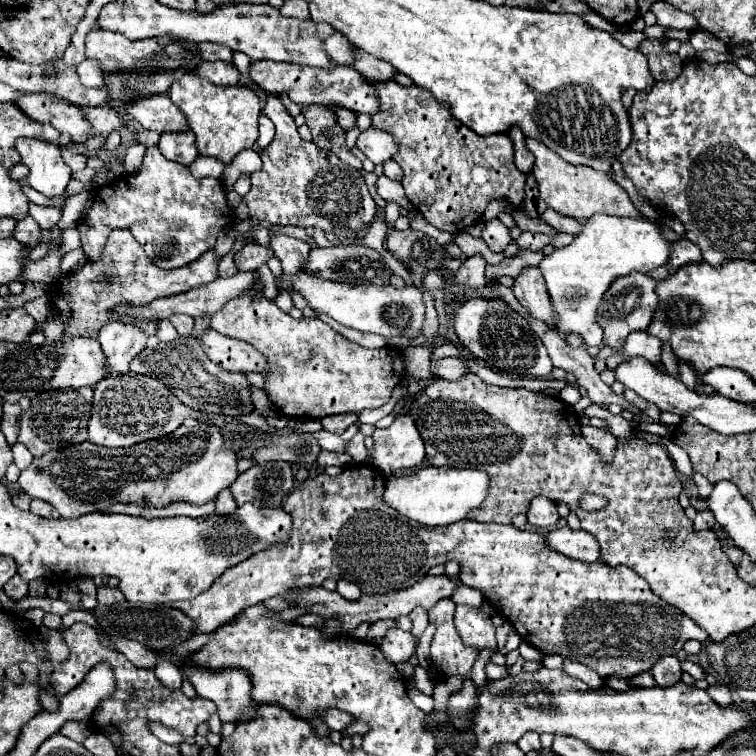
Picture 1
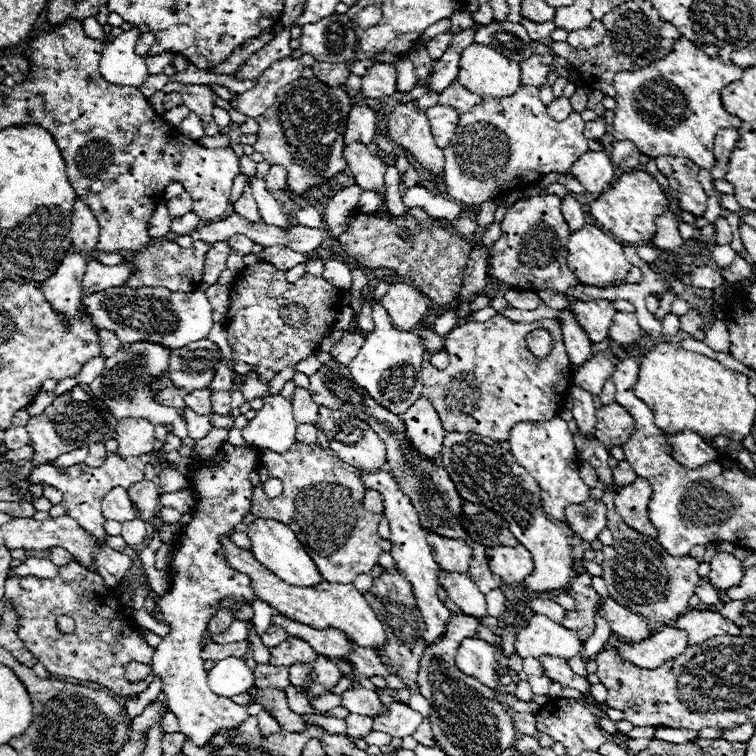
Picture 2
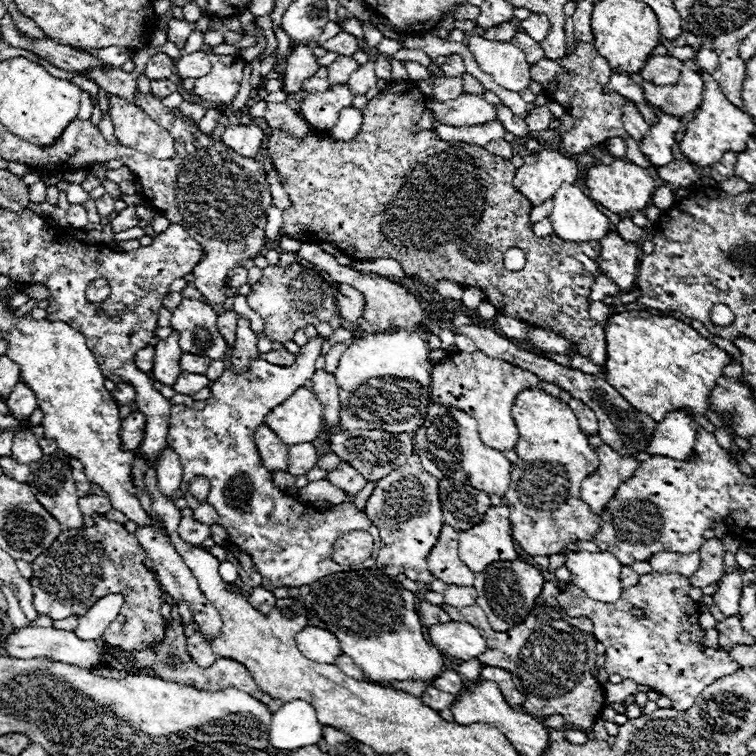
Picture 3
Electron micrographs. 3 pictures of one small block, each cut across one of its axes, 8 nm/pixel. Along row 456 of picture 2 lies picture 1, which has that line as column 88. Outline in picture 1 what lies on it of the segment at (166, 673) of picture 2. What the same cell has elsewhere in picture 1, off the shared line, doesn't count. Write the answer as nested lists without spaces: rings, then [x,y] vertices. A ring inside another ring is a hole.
[[[156,146],[146,150],[138,172],[120,176],[92,194],[90,210],[78,220],[82,250],[96,260],[106,244],[114,224],[126,224],[140,242],[146,256],[160,268],[180,268],[212,250],[220,230],[234,224],[234,212],[226,202],[222,182],[216,178],[192,178],[190,170],[178,162],[166,160]]]

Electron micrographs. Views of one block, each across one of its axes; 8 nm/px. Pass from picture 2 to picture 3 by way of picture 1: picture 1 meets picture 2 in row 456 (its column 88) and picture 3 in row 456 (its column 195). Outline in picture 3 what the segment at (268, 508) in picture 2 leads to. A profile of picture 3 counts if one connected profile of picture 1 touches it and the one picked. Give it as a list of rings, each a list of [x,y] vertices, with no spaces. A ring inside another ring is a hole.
[[[262,424],[262,428],[258,428],[254,438],[256,438],[258,452],[260,452],[266,468],[270,468],[272,472],[276,472],[276,470],[286,472],[286,468],[288,468],[288,446],[284,442],[280,442],[278,436],[270,428],[266,428],[264,424]]]

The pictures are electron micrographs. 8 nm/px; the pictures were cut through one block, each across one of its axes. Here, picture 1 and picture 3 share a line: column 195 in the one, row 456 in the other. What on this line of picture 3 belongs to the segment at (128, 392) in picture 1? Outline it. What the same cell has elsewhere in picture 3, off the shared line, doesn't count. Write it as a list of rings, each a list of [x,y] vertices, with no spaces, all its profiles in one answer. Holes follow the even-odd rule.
[[[412,454],[406,464],[398,466],[388,476],[376,482],[376,490],[368,498],[364,512],[380,530],[382,548],[378,552],[378,564],[410,568],[420,574],[422,584],[430,584],[432,580],[436,580],[428,570],[428,554],[440,536],[444,518],[438,496],[438,480],[422,468],[418,454]]]

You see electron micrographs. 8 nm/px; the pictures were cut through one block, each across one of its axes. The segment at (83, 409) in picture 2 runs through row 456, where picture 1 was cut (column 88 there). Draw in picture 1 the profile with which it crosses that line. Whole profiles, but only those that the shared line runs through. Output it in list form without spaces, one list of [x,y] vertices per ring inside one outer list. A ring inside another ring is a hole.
[[[94,28],[86,36],[86,56],[96,58],[104,66],[104,84],[116,78],[116,86],[108,88],[108,98],[112,106],[126,116],[124,104],[134,98],[134,94],[164,94],[170,84],[184,76],[188,70],[196,70],[202,62],[198,44],[184,42],[178,38],[146,38],[146,40],[128,40],[118,32],[108,32],[102,28]]]

